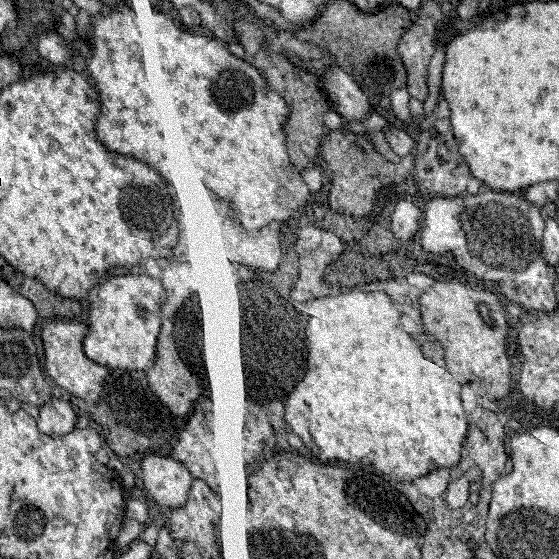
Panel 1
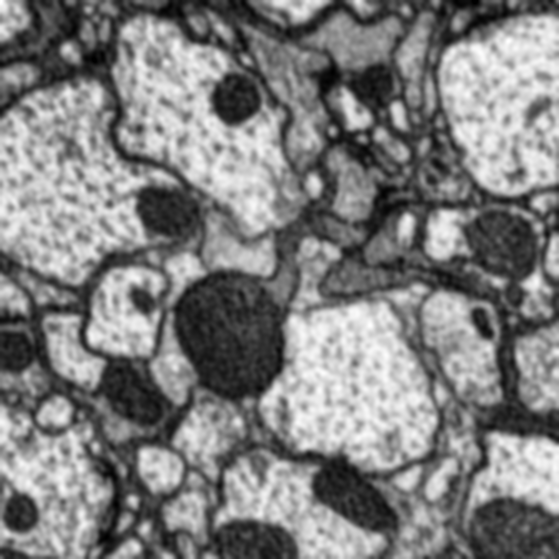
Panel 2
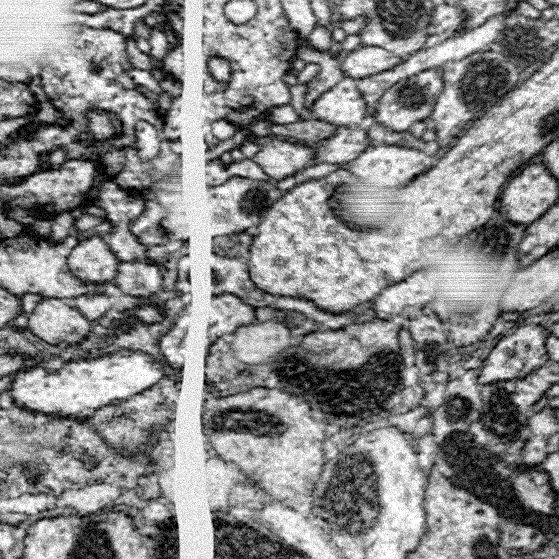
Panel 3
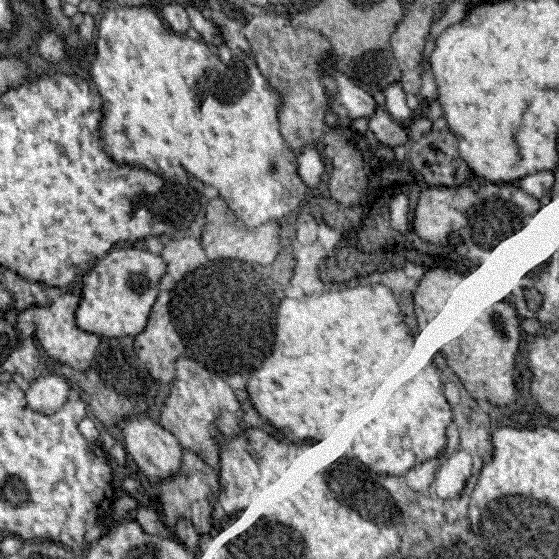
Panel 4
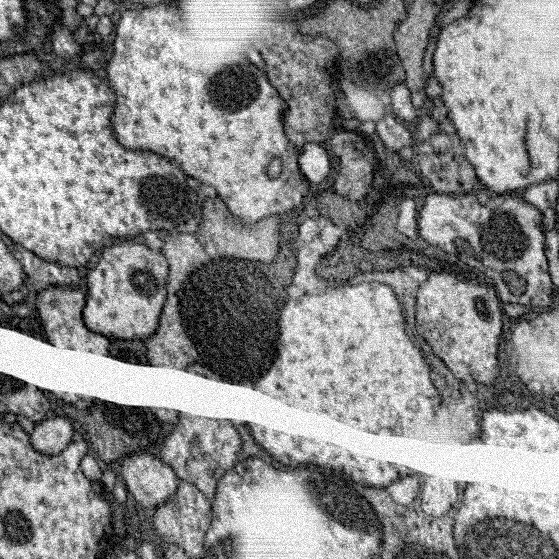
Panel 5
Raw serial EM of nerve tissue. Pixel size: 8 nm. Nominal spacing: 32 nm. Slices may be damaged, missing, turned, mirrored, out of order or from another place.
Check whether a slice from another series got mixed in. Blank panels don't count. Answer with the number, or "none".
3

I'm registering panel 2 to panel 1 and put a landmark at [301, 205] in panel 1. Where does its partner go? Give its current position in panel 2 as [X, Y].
[301, 214]

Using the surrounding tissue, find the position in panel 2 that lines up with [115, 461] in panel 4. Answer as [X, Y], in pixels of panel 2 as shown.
[119, 479]

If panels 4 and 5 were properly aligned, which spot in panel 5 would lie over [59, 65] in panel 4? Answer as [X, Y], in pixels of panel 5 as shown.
[76, 63]

